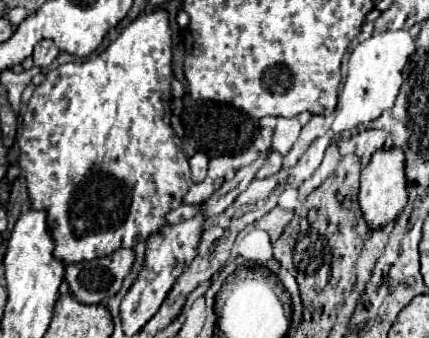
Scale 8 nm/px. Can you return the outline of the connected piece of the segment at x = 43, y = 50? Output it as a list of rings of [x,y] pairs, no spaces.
[[[43,39],[35,45],[33,61],[37,67],[47,67],[57,57],[57,53],[59,53],[59,49],[55,47],[55,43],[51,39]]]

